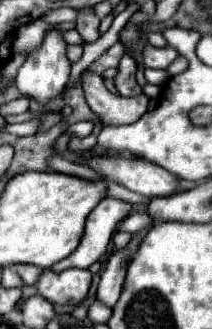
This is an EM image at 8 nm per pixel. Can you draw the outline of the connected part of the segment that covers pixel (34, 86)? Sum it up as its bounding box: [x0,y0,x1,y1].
[16,29,70,105]

